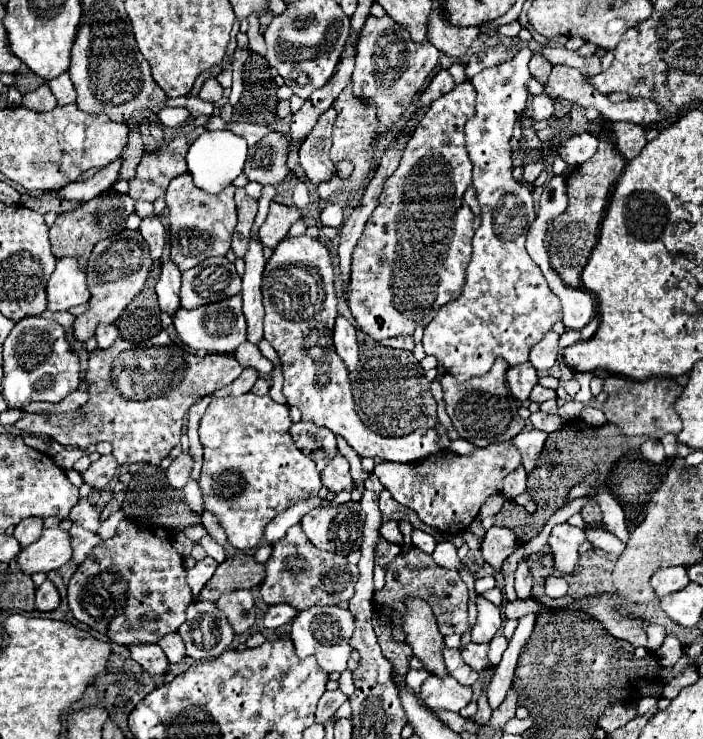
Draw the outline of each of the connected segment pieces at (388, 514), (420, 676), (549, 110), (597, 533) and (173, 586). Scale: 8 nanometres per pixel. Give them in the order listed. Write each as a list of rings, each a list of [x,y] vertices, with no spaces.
[[[384,489],[380,495],[380,511],[382,511],[382,521],[394,519],[394,521],[408,521],[408,509],[404,505],[400,505],[394,497],[390,497],[390,493]]]
[[[410,669],[408,673],[406,673],[406,683],[408,683],[408,687],[412,687],[414,691],[416,691],[416,695],[420,693],[420,685],[422,685],[422,681],[428,677],[430,673],[426,671],[426,669],[418,669],[418,671],[414,671],[414,669]]]
[[[542,91],[540,95],[534,95],[532,99],[532,119],[534,121],[542,121],[546,117],[550,117],[554,113],[554,99]]]
[[[586,529],[586,537],[588,537],[588,541],[590,541],[594,547],[604,549],[604,551],[613,553],[616,556],[622,555],[626,548],[626,545],[622,543],[620,539],[612,535],[612,533],[604,531],[604,529]]]
[[[124,519],[116,529],[116,535],[96,545],[84,563],[78,565],[68,583],[68,607],[78,621],[108,635],[108,639],[118,645],[128,647],[134,643],[156,643],[164,637],[164,633],[172,633],[184,623],[186,607],[192,603],[182,563],[184,561],[174,551],[170,533],[166,533],[164,527],[142,527],[132,519]]]

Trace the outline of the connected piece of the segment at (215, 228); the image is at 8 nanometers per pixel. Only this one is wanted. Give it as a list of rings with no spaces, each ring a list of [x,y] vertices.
[[[184,173],[170,181],[166,205],[170,211],[170,257],[180,271],[196,267],[206,257],[224,257],[230,251],[232,233],[236,229],[234,185],[228,185],[218,195],[210,195],[192,183],[190,173]]]

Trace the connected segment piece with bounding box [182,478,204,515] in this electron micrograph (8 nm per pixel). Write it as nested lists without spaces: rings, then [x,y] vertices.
[[[190,478],[182,490],[192,510],[201,515],[204,512],[203,495],[198,484]]]

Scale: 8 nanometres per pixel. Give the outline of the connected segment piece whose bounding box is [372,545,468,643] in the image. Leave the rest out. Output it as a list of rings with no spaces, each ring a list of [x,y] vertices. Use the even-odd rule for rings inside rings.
[[[414,545],[400,547],[400,549],[402,549],[402,553],[398,553],[394,557],[394,561],[390,561],[386,565],[386,585],[380,591],[376,591],[372,597],[374,611],[388,617],[392,623],[392,639],[398,643],[406,643],[406,633],[402,631],[402,619],[406,615],[404,603],[410,595],[424,599],[432,607],[442,635],[452,635],[452,633],[462,635],[468,629],[468,611],[466,611],[468,589],[466,589],[466,583],[462,581],[460,573],[438,567],[430,555],[422,553]]]

